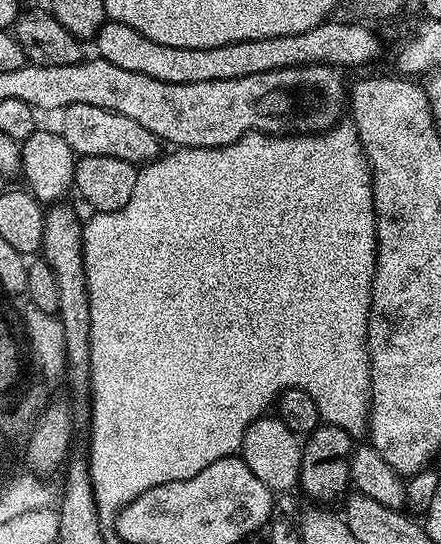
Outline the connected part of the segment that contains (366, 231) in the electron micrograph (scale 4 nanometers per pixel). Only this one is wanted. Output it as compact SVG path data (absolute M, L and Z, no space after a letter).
M343 121L343 122L340 122L340 123L339 123L339 124L338 124L338 125L336 125L336 126L334 126L334 127L332 127L332 128L331 128L331 130L330 130L330 131L324 131L324 132L322 132L322 133L320 133L320 134L317 134L317 135L297 135L297 134L294 134L294 133L284 133L284 134L282 134L282 135L280 135L280 136L278 136L278 137L276 137L276 136L274 136L274 135L264 135L264 134L262 134L262 133L252 133L252 134L250 134L250 135L248 135L248 136L246 136L246 137L244 137L244 138L241 138L241 139L239 139L239 140L237 140L237 141L236 141L236 142L235 142L235 143L230 143L230 144L229 144L229 145L225 145L225 146L224 146L224 147L185 147L185 148L182 148L182 149L175 149L175 150L172 150L172 152L173 152L173 153L172 153L172 155L167 155L167 154L164 154L164 155L163 155L163 156L162 156L162 157L160 157L160 158L157 158L157 159L155 159L155 160L154 160L154 161L152 161L152 163L149 163L149 164L146 164L146 165L143 165L143 166L140 166L140 167L139 167L139 176L138 176L138 177L137 177L137 185L133 185L133 197L129 197L129 205L125 205L125 206L124 206L124 207L122 207L122 209L121 209L121 210L119 210L119 211L105 211L105 212L102 212L102 213L95 213L95 214L92 214L92 215L91 215L91 216L90 216L90 217L91 217L91 218L92 218L92 219L91 219L91 220L89 220L89 221L88 221L88 220L86 220L86 221L85 221L85 222L84 222L84 226L83 226L83 245L82 245L82 255L83 255L83 264L84 264L84 265L85 265L85 273L86 273L86 285L87 285L87 292L88 292L88 293L89 293L89 321L90 321L90 322L91 322L91 394L90 394L90 396L89 396L89 398L90 398L90 400L91 400L91 414L90 414L90 416L89 416L89 428L90 428L90 427L91 427L91 459L90 459L90 458L89 458L89 470L90 470L90 472L91 472L91 484L92 484L92 485L93 485L93 493L94 493L94 494L95 494L95 504L96 504L96 505L97 505L97 509L98 509L98 510L99 510L99 521L100 521L100 523L102 523L102 524L104 524L104 525L111 525L111 524L114 524L114 522L115 522L115 519L116 519L116 517L118 517L118 515L119 515L119 511L120 511L120 509L122 509L122 507L124 507L124 505L126 505L126 503L128 503L128 502L129 502L129 501L133 501L133 500L134 500L134 499L136 499L136 498L137 498L137 497L141 497L141 493L145 493L145 492L146 492L146 491L148 491L148 490L149 490L149 489L153 489L153 488L154 488L154 487L156 487L156 486L157 486L157 485L165 485L165 484L166 484L166 483L168 483L168 482L169 482L169 481L181 481L181 480L182 480L182 479L188 479L188 478L189 478L189 477L193 477L193 476L194 476L194 475L196 475L196 474L197 474L197 473L201 473L201 469L205 469L205 465L213 465L213 461L214 461L214 460L215 460L215 458L216 458L216 456L215 456L215 455L214 455L214 454L211 454L211 453L209 453L209 454L208 454L208 455L195 455L195 447L223 447L223 448L219 448L219 449L239 449L239 448L240 448L240 447L241 447L241 445L242 445L242 438L243 438L243 437L245 437L245 431L246 431L246 429L248 429L248 428L249 428L249 425L250 425L250 423L251 423L251 422L253 422L253 421L254 421L254 420L255 420L255 419L258 419L258 418L259 418L259 417L260 417L260 416L262 416L262 415L263 415L263 414L264 414L264 412L266 412L266 411L267 411L267 410L268 410L268 409L266 409L266 407L267 407L267 406L269 406L269 405L270 405L270 403L271 403L271 406L272 406L272 404L274 404L274 403L275 403L275 402L276 402L276 400L278 400L278 398L279 398L279 395L280 395L280 394L281 394L281 393L282 393L282 392L283 392L283 391L284 391L284 390L285 390L285 389L289 389L289 388L290 388L290 387L293 387L293 388L299 388L299 389L301 389L301 390L302 390L302 391L303 391L303 392L305 392L305 393L307 393L307 394L308 394L308 395L309 395L309 397L311 397L311 398L312 398L312 400L313 400L313 403L314 403L314 405L316 405L316 407L317 407L317 409L318 409L318 410L319 410L319 418L320 418L320 420L322 420L322 422L325 422L325 423L332 423L332 424L333 424L333 425L337 425L337 426L338 426L338 427L340 427L340 428L341 428L341 429L345 429L345 430L346 430L346 431L348 431L348 433L350 433L350 435L351 435L351 436L352 436L352 437L355 437L355 436L358 436L358 431L359 431L359 430L361 430L361 429L362 429L362 430L364 430L364 427L365 427L365 424L366 424L366 422L367 422L367 416L368 416L368 414L369 414L369 404L370 404L370 402L371 402L371 368L370 368L370 359L369 359L369 357L368 357L368 351L367 351L367 347L366 347L366 342L367 342L367 325L368 325L368 315L369 315L369 313L370 313L370 312L371 312L371 282L372 282L372 281L373 281L373 277L374 277L374 276L375 276L375 251L376 251L376 249L378 249L378 248L379 248L379 246L378 246L378 245L377 245L377 237L376 237L376 236L375 236L375 202L374 202L374 201L373 201L373 189L372 189L372 188L371 188L371 169L370 169L370 167L368 167L368 166L367 166L367 157L366 157L366 155L364 155L364 153L363 153L363 146L362 146L362 145L360 145L360 143L359 143L359 134L357 134L357 133L356 133L356 131L355 131L355 129L354 129L354 126L352 126L352 124L351 124L351 123L350 123L350 122L347 122L347 121Z

